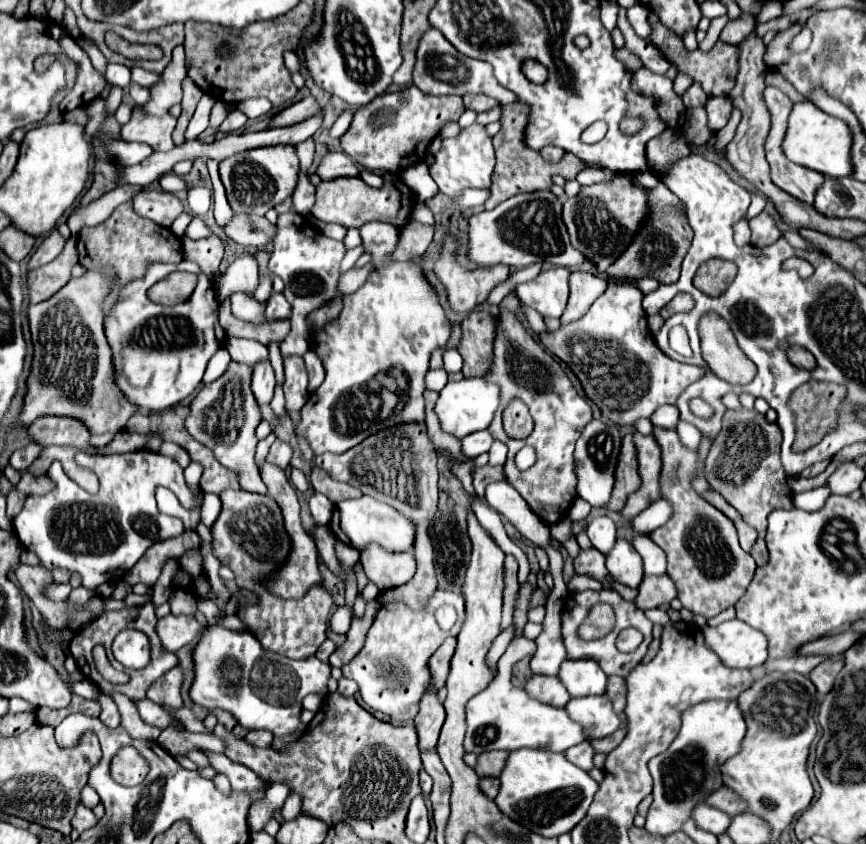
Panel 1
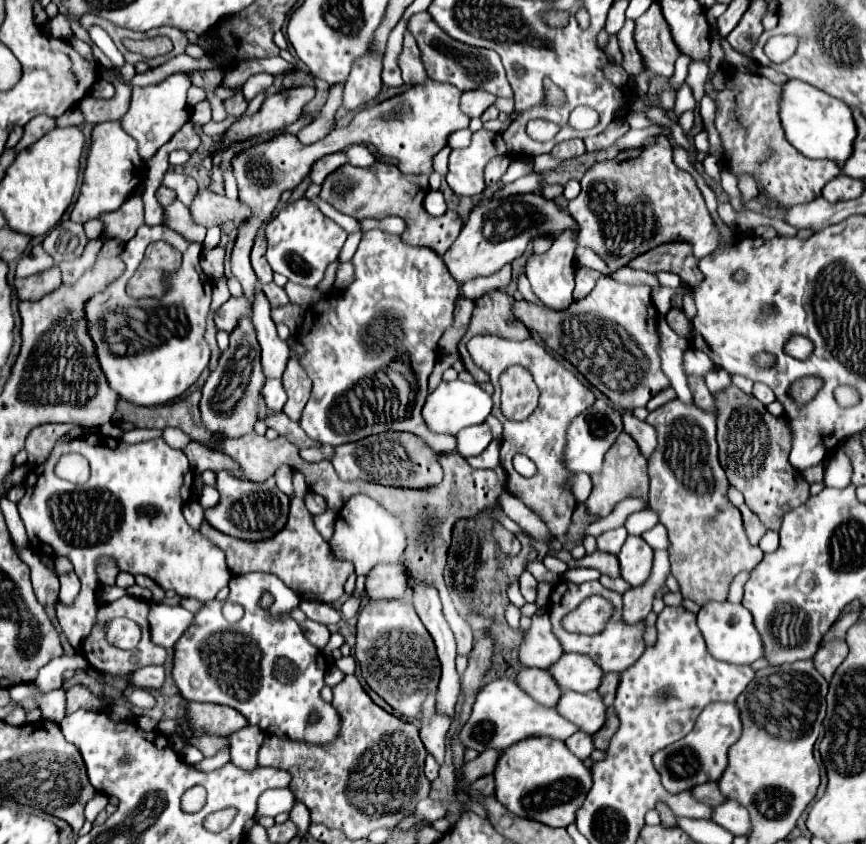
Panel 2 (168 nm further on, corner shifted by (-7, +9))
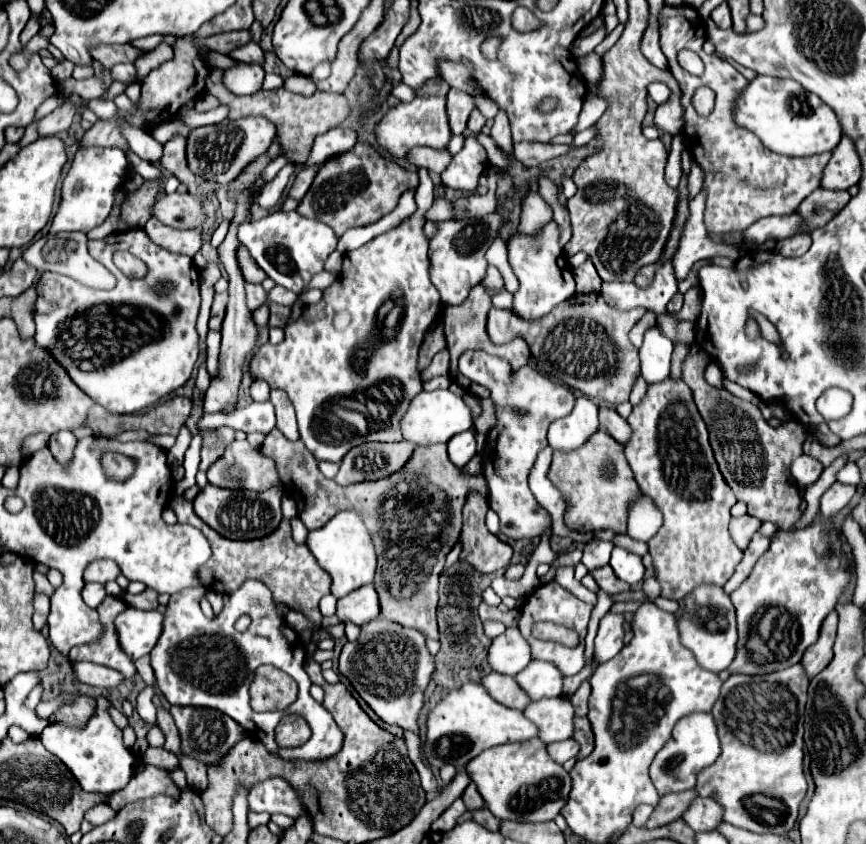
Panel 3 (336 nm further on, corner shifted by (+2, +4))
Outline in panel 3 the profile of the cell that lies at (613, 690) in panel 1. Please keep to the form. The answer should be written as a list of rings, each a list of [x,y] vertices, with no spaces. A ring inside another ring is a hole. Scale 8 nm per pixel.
[[[583,681],[581,687],[575,691],[575,695],[571,697],[571,703],[573,703],[573,707],[575,707],[575,713],[577,713],[579,717],[585,717],[585,715],[587,715],[589,695],[591,695],[591,685],[589,685],[589,681]]]

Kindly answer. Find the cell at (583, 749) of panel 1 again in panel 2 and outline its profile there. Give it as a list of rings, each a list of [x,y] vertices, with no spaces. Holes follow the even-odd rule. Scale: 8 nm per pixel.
[[[576,732],[576,734],[572,734],[564,744],[566,744],[568,750],[570,750],[574,756],[578,756],[580,760],[586,760],[586,758],[590,756],[590,752],[594,750],[592,736],[586,734],[586,732]]]

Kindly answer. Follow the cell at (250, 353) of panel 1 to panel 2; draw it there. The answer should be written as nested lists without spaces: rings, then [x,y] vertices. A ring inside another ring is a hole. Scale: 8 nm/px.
[[[258,290],[252,306],[252,320],[258,330],[258,342],[262,348],[262,368],[264,376],[268,378],[280,378],[286,362],[290,358],[290,348],[284,340],[278,338],[276,326],[270,318],[270,302],[266,300],[264,292]]]

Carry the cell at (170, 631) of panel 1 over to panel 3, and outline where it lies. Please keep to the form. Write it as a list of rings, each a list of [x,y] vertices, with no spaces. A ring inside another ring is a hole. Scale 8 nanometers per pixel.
[[[127,607],[115,619],[115,627],[121,647],[135,661],[143,655],[149,655],[159,641],[163,629],[163,615],[159,611],[141,611]]]

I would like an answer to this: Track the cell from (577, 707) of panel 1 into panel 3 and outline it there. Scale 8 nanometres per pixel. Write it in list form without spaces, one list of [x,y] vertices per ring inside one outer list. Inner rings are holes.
[[[567,697],[533,701],[533,705],[529,705],[523,713],[539,727],[539,739],[543,743],[553,743],[573,737],[575,709]]]

